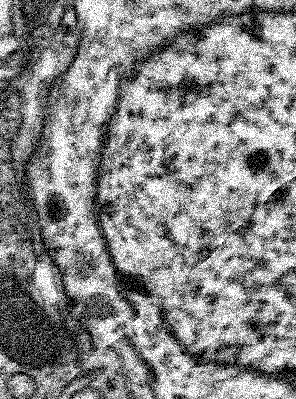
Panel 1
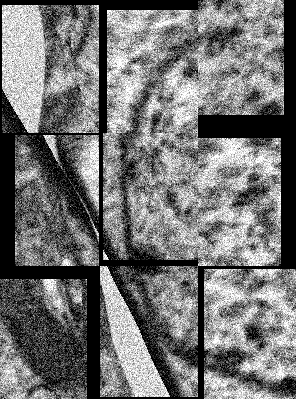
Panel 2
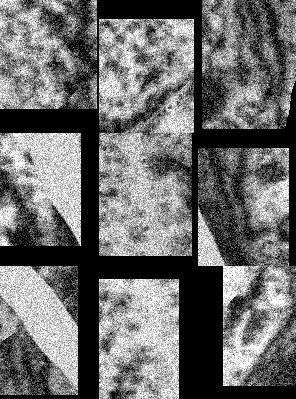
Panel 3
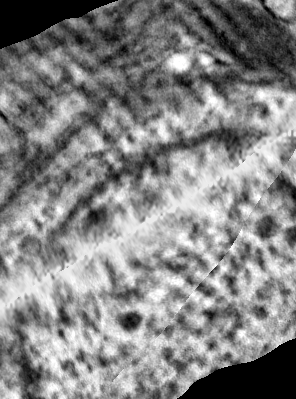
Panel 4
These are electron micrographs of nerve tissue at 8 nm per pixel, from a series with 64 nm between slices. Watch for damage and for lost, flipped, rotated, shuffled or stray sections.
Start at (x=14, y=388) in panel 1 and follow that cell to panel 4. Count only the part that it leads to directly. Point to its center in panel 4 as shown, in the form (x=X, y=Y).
(x=279, y=0)

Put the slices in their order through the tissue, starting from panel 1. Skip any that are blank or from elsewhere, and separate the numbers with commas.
1, 2, 4, 3

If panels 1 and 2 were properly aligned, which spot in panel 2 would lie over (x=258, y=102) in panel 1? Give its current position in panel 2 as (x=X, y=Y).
(x=275, y=51)

